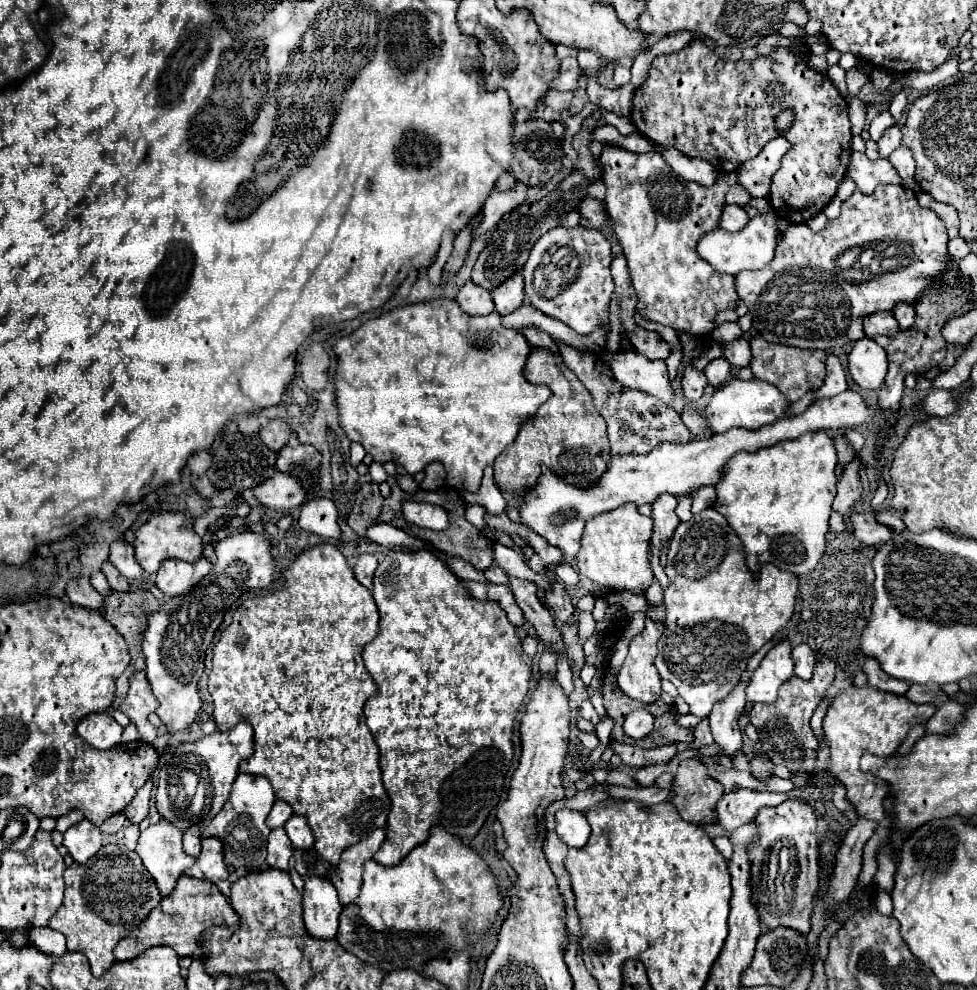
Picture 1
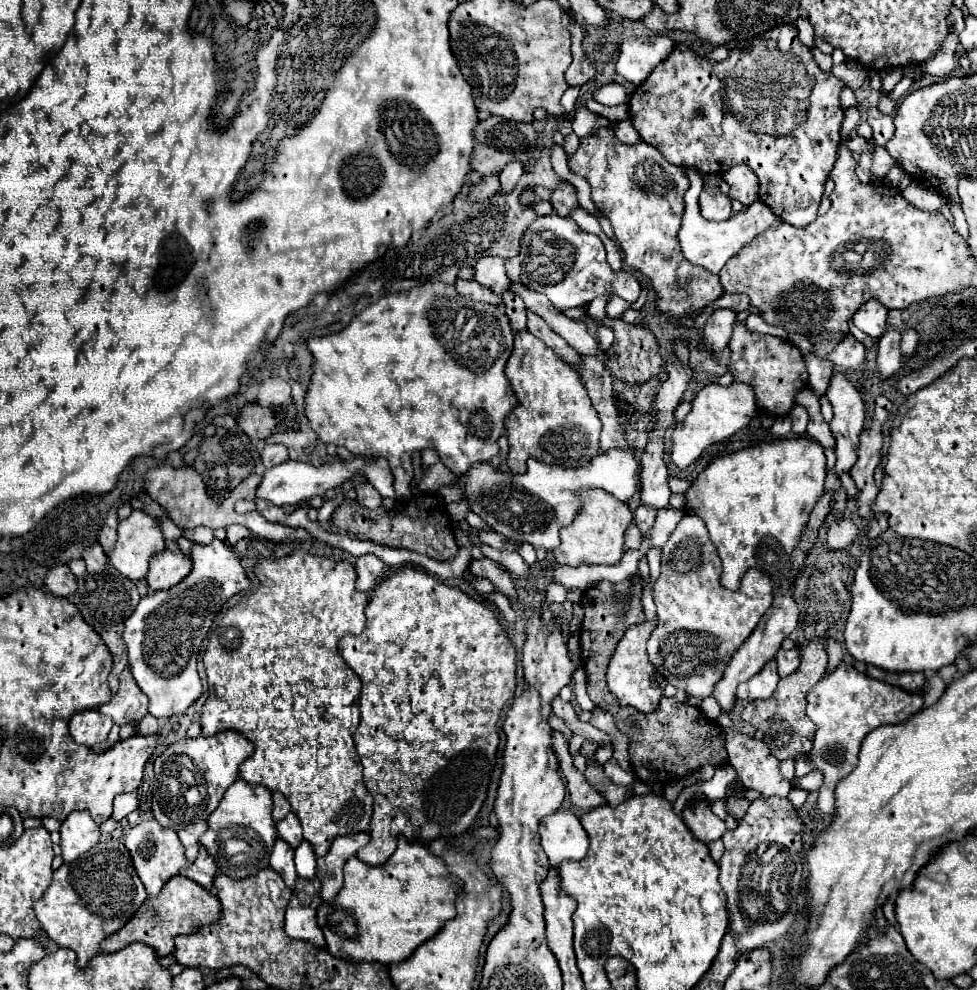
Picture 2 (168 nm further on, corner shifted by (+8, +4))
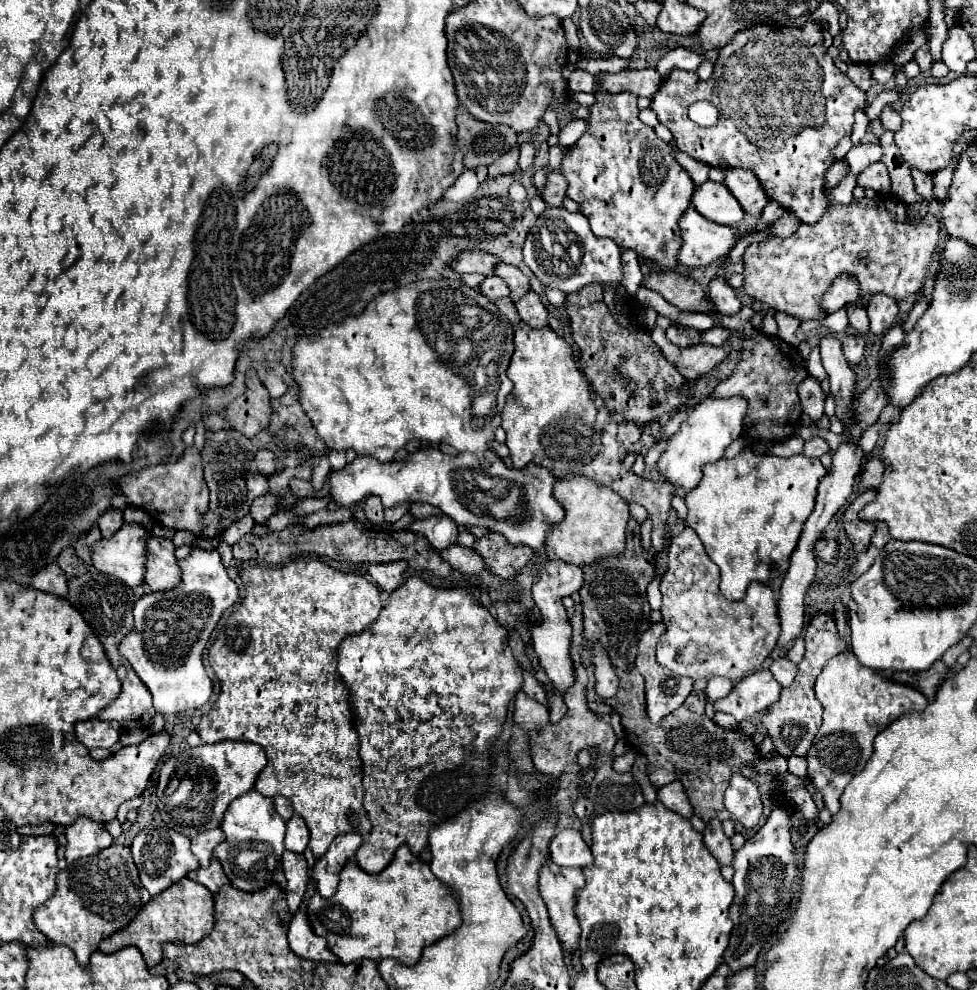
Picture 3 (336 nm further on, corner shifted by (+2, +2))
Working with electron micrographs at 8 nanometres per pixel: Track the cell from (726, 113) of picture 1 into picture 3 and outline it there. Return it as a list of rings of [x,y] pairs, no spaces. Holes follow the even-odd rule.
[[[807,22],[801,28],[757,25],[743,30],[719,50],[715,70],[707,82],[699,80],[695,72],[673,70],[671,76],[663,80],[651,104],[651,110],[655,110],[659,122],[671,130],[681,152],[713,168],[745,168],[755,172],[767,198],[779,202],[805,224],[815,224],[825,214],[829,204],[823,194],[823,184],[825,172],[833,164],[829,152],[843,136],[851,136],[855,110],[867,108],[865,92],[861,92],[827,54],[823,32],[821,22]],[[697,100],[707,100],[719,110],[719,122],[715,126],[701,128],[689,120],[687,108]]]

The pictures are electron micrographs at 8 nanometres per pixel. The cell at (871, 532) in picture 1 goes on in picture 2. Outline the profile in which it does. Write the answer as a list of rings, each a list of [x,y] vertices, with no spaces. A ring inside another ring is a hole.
[[[841,518],[829,526],[827,544],[831,548],[845,548],[857,538],[857,534],[859,534],[859,528],[855,526],[855,522],[849,518]]]

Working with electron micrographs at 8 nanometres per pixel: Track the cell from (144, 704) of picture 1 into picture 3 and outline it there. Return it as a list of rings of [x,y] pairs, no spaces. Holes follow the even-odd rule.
[[[127,670],[125,680],[121,682],[119,696],[97,714],[103,722],[119,722],[125,730],[147,728],[151,718],[155,716],[155,708],[151,702],[151,694],[147,694],[147,686],[135,678],[133,670]]]

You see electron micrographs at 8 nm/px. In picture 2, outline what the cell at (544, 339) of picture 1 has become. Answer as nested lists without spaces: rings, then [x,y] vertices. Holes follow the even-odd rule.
[[[505,292],[503,304],[505,304],[505,308],[507,308],[507,316],[509,316],[509,320],[511,320],[513,330],[515,330],[515,332],[527,330],[527,308],[525,308],[521,296],[517,296],[515,292]]]

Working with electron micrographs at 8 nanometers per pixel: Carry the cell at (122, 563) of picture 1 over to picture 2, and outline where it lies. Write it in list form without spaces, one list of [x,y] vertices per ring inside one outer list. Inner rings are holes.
[[[113,508],[113,510],[109,512],[105,524],[103,524],[101,534],[99,534],[99,544],[103,546],[105,552],[113,550],[113,544],[115,544],[115,540],[117,540],[117,524],[119,524],[119,520],[117,520],[117,510]]]

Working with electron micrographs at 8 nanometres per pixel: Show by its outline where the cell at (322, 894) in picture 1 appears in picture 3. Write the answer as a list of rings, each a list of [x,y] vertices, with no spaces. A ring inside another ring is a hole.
[[[315,882],[309,884],[305,904],[301,906],[301,910],[291,920],[289,946],[299,958],[305,958],[305,960],[311,960],[311,962],[339,962],[339,958],[335,958],[335,954],[331,954],[331,950],[327,950],[325,938],[315,936],[309,922],[307,922],[305,906],[307,906],[307,902],[313,894],[315,894]]]

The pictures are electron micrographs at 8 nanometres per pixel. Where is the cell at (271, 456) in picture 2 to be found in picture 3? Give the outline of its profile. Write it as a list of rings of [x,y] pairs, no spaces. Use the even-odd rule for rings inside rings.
[[[257,450],[255,452],[255,466],[257,472],[263,476],[271,476],[275,472],[275,454],[271,450]]]

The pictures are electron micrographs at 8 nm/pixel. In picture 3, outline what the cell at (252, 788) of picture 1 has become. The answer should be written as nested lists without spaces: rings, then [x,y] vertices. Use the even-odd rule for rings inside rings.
[[[251,790],[251,794],[243,794],[243,798],[237,798],[235,802],[231,802],[231,806],[227,808],[227,814],[223,818],[223,826],[221,830],[225,832],[225,842],[219,844],[215,848],[215,856],[219,858],[227,878],[231,880],[231,884],[243,892],[257,892],[263,890],[267,886],[281,886],[285,888],[285,876],[283,876],[283,866],[281,866],[281,856],[285,852],[283,848],[283,838],[285,838],[285,822],[283,818],[275,812],[273,808],[273,798],[267,798],[263,794],[259,794],[257,790]]]

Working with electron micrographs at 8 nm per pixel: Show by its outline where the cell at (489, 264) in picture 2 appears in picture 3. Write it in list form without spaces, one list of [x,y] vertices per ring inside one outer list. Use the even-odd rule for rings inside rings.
[[[467,250],[467,254],[459,254],[459,258],[455,258],[455,262],[451,262],[451,270],[465,274],[465,272],[479,272],[483,276],[491,276],[495,270],[495,264],[499,262],[497,256],[489,254],[489,252],[481,252],[481,250]]]

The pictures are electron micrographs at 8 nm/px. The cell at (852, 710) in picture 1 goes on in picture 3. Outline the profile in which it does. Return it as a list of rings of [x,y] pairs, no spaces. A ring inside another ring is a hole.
[[[851,650],[835,656],[817,676],[815,694],[823,704],[823,724],[807,752],[809,780],[823,792],[825,808],[831,814],[839,810],[839,796],[855,774],[859,774],[873,752],[875,736],[885,730],[893,720],[911,710],[925,710],[929,700],[915,688],[899,684],[881,676],[875,670],[859,666]]]

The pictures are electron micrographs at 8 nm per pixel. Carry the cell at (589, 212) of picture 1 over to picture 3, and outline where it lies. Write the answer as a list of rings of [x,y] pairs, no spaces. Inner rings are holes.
[[[549,172],[547,174],[547,184],[541,192],[541,198],[549,204],[549,206],[563,206],[563,198],[567,192],[567,182],[563,178],[561,172]]]

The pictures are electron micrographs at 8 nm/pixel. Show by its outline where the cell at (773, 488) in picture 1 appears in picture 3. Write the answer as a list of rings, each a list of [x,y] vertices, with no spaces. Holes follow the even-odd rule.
[[[745,448],[731,460],[717,460],[703,466],[703,478],[697,488],[693,488],[685,504],[689,508],[687,526],[691,526],[701,538],[707,556],[719,566],[719,590],[727,600],[743,600],[745,590],[751,582],[768,582],[771,576],[784,576],[789,568],[791,552],[803,530],[803,522],[815,508],[815,496],[819,480],[827,474],[819,458],[807,458],[803,454],[791,458],[763,456]]]

